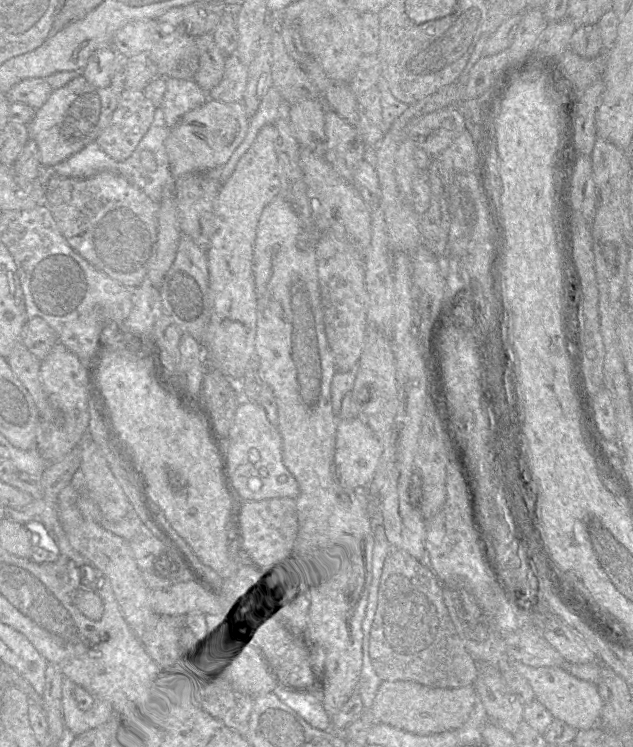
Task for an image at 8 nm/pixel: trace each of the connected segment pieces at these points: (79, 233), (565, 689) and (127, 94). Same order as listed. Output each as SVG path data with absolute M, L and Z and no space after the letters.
M107 171L88 178L51 175L45 184L44 204L51 210L54 220L68 244L89 264L111 279L128 288L139 286L155 260L159 203L150 199L126 178Z
M510 660L510 667L528 681L535 699L547 708L554 719L561 720L578 731L600 724L602 700L596 684L576 678L564 667L532 667L515 660Z
M125 88L108 126L95 142L115 161L124 161L148 132L156 109L143 91Z

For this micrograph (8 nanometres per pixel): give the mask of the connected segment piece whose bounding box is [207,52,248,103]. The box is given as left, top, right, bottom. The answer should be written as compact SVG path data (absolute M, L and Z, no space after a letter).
M235 52L226 56L223 78L207 94L210 99L219 102L243 102L247 78L248 68L239 60Z

